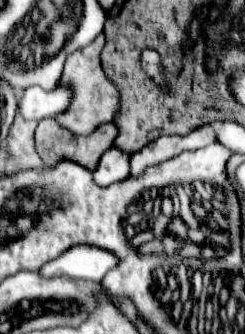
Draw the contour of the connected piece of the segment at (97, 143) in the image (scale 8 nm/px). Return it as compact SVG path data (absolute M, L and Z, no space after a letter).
M42 119L38 129L36 129L36 149L38 149L38 155L42 157L44 165L48 165L48 167L56 165L58 161L62 161L62 157L66 157L66 159L78 161L86 169L94 171L98 161L100 161L100 157L104 155L104 151L108 151L114 145L116 137L118 137L116 123L104 123L94 133L90 133L86 137L78 137L78 135L72 135L68 129L60 127L54 119Z

